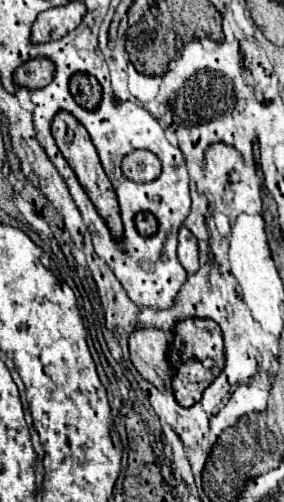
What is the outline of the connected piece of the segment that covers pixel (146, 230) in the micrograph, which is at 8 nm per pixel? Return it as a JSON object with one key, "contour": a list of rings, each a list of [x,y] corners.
{"contour":[[[139,213],[135,217],[135,225],[137,225],[137,231],[145,237],[153,235],[157,231],[157,219],[151,213]]]}

